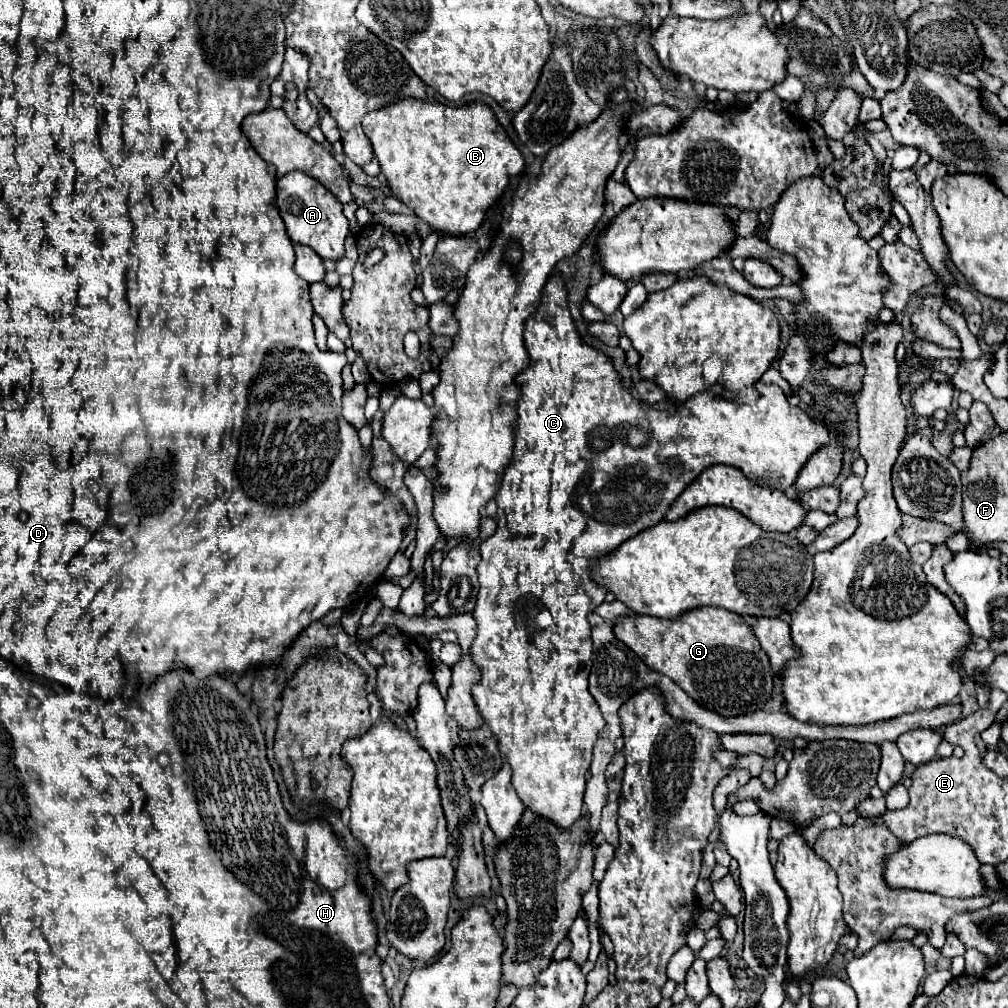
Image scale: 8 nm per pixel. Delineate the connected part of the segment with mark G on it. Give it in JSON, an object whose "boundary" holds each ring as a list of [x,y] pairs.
{"boundary":[[[692,608],[676,620],[628,614],[614,624],[614,636],[652,670],[672,678],[706,710],[722,716],[738,716],[762,708],[772,698],[774,674],[768,656],[750,626],[734,612],[722,608]]]}

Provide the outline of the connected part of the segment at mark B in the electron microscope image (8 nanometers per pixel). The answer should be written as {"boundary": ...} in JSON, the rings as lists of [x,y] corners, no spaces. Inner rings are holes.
{"boundary":[[[404,98],[392,106],[372,112],[362,118],[362,128],[372,142],[374,154],[380,162],[382,174],[390,182],[390,192],[416,212],[418,218],[428,222],[434,230],[444,234],[472,234],[480,228],[488,208],[510,186],[510,180],[524,170],[524,156],[512,144],[506,130],[498,124],[492,110],[482,102],[464,106],[434,104],[426,100]]]}

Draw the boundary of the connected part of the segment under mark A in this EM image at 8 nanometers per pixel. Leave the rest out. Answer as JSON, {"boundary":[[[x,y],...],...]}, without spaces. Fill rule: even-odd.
{"boundary":[[[290,172],[276,182],[276,204],[286,224],[288,236],[296,244],[310,246],[318,256],[338,260],[344,256],[344,240],[348,236],[348,218],[342,212],[342,204],[332,192],[328,192],[318,180],[304,172]]]}

